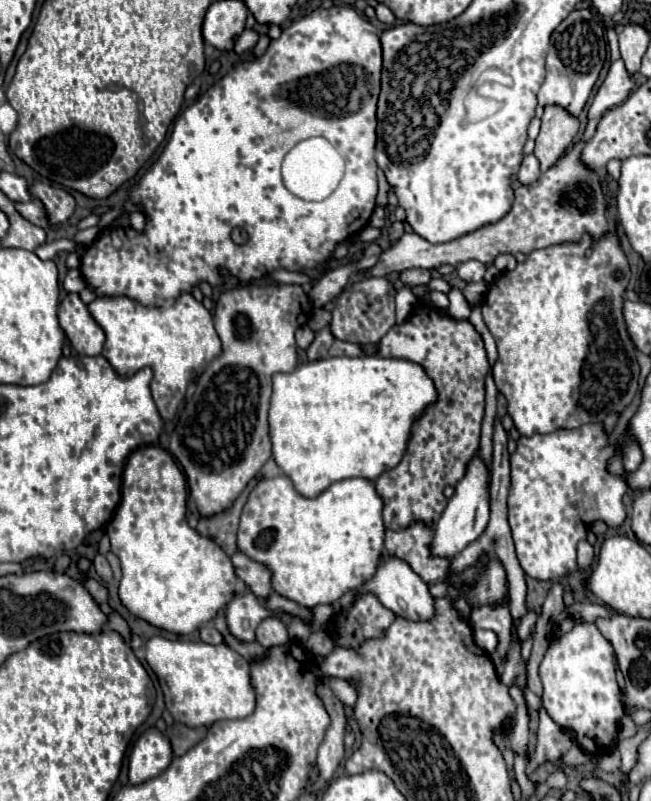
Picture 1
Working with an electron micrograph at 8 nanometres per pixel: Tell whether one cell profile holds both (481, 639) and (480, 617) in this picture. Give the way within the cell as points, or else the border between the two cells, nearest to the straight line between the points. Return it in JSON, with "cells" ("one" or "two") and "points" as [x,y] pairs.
{"cells":"two","points":[[474,628],[490,629],[491,631],[498,632],[498,650],[496,650],[494,654],[490,654]]}

